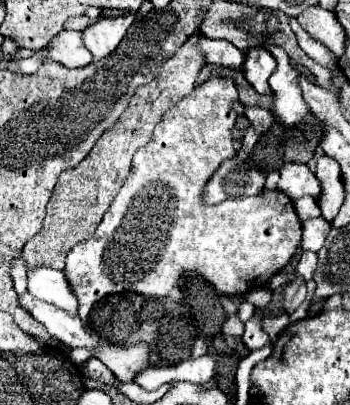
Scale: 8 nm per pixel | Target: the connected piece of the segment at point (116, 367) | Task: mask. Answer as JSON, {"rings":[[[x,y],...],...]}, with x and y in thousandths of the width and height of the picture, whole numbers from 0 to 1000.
{"rings":[[[389,849],[389,854],[366,854],[366,859],[337,859],[337,854],[286,854],[269,864],[246,864],[246,859],[211,859],[200,869],[206,894],[234,899],[246,894],[246,884],[274,879],[280,889],[291,889],[337,938],[349,943],[377,943],[383,923],[406,909],[423,909],[423,854],[417,849]]]}

